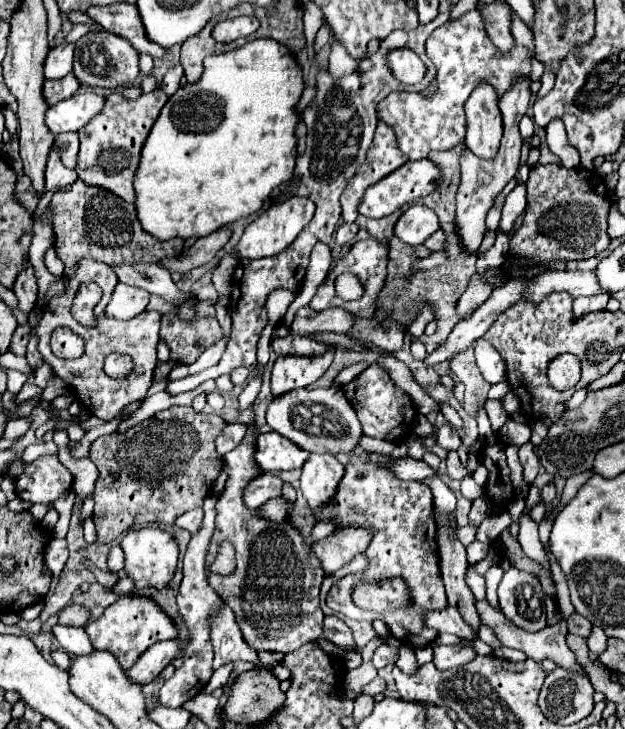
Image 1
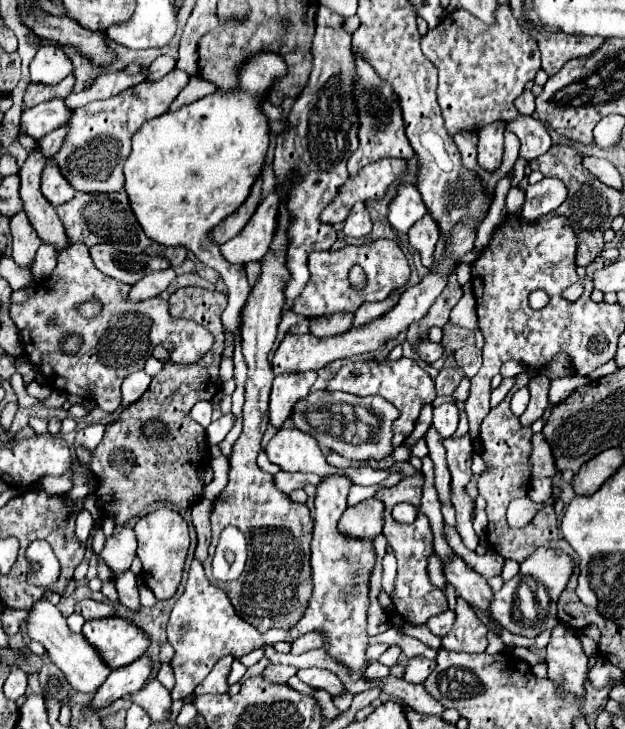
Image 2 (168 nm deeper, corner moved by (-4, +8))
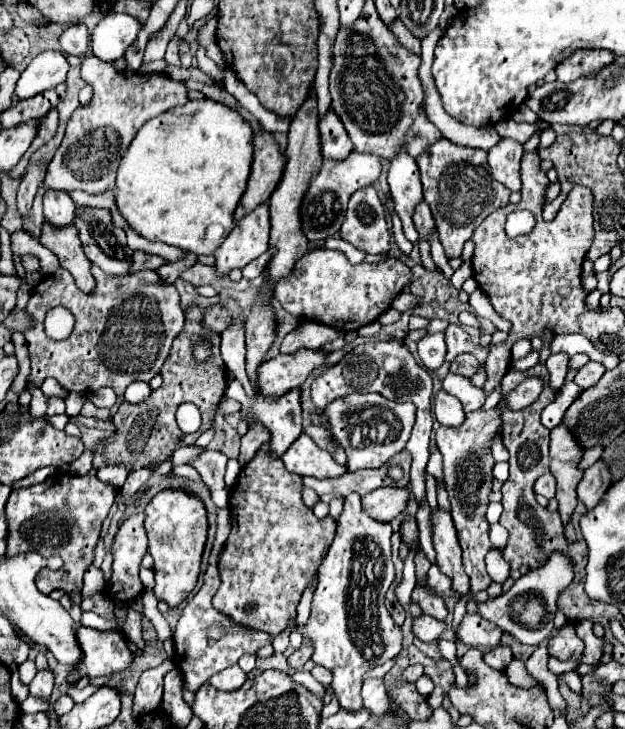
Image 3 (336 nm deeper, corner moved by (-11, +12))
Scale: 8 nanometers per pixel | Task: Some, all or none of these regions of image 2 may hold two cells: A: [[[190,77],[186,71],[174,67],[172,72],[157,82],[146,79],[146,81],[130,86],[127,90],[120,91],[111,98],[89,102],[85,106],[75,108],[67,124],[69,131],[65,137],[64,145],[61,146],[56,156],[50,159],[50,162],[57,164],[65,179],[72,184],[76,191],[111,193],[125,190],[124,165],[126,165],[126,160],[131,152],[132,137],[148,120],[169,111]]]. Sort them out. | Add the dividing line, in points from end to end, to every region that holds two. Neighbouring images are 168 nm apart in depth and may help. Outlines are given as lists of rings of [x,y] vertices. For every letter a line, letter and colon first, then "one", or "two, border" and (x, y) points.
A: one

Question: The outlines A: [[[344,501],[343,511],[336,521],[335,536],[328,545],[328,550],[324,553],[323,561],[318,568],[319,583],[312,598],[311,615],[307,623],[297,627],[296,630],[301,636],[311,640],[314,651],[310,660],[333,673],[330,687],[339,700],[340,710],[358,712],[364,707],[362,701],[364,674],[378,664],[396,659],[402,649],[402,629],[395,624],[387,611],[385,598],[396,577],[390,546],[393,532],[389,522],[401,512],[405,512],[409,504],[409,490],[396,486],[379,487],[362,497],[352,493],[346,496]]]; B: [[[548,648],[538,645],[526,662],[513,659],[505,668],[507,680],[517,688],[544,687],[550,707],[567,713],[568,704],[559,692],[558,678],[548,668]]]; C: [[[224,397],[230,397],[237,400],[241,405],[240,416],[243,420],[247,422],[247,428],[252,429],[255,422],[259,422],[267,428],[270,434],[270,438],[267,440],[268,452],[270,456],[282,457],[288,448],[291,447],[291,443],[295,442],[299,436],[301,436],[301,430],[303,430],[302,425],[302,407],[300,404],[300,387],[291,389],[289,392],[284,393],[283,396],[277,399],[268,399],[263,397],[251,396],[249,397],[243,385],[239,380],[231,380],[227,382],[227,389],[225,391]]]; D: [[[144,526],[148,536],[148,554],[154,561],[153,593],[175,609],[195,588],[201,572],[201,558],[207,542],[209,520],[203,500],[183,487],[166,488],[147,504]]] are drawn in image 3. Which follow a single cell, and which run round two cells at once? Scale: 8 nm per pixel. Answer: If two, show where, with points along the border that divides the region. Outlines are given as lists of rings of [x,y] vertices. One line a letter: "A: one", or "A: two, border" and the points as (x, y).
A: two, border (362, 497), (360, 502), (365, 512), (375, 519), (388, 522)
B: two, border (524, 662), (526, 670), (542, 686)
C: one
D: one

